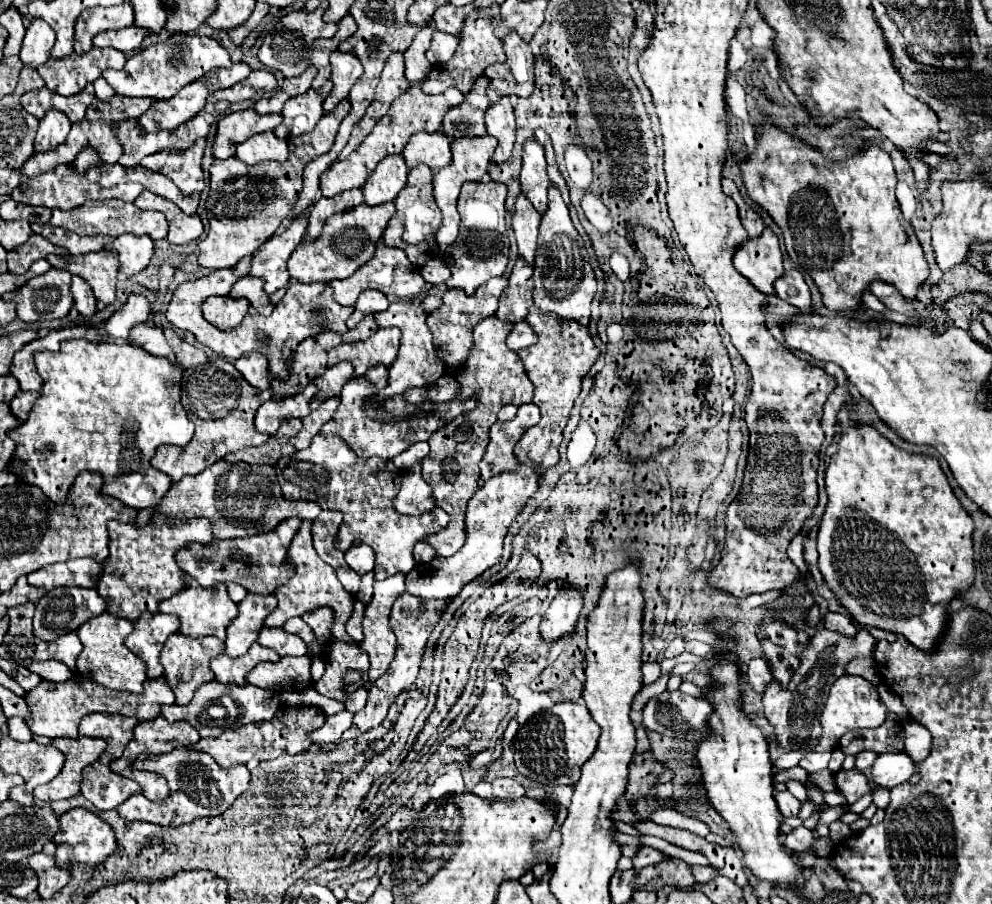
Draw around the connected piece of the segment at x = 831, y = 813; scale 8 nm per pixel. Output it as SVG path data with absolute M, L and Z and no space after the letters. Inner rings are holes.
M845 805L845 807L835 807L835 809L825 809L823 813L821 813L821 819L819 819L819 823L825 823L825 825L829 825L829 823L833 823L833 821L837 821L843 813L847 813L849 811L849 807Z

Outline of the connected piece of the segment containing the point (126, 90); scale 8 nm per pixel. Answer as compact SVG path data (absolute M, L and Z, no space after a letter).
M177 33L171 35L163 43L155 43L137 55L129 57L123 69L109 69L103 73L105 81L121 95L127 97L149 97L149 99L169 99L173 97L181 87L197 81L205 73L219 69L219 67L229 67L231 57L229 53L211 37L201 37L201 35L187 35L187 33Z

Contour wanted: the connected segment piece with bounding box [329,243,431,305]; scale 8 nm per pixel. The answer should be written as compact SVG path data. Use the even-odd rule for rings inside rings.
M383 243L377 245L377 251L373 253L373 259L369 259L369 263L359 267L349 279L331 281L329 285L333 287L333 299L341 305L355 305L359 293L365 291L365 289L377 289L385 295L395 295L399 299L413 299L413 297L431 289L431 285L425 283L425 279L421 279L419 269L407 259L405 251L401 251L397 247L387 247Z

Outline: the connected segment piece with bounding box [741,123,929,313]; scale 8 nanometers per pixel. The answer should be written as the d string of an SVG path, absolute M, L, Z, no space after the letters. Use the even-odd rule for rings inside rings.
M767 123L757 137L755 153L749 161L741 163L741 171L747 195L765 213L769 213L769 217L783 231L789 257L795 265L803 265L803 271L811 275L823 295L823 305L829 311L859 311L863 293L873 281L893 285L909 301L917 299L919 287L929 279L929 267L912 227L903 220L899 211L895 197L897 177L891 157L877 145L867 143L865 149L847 161L831 163L801 139L795 139Z

